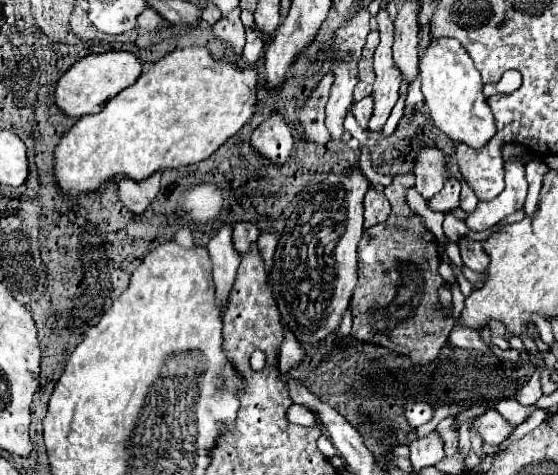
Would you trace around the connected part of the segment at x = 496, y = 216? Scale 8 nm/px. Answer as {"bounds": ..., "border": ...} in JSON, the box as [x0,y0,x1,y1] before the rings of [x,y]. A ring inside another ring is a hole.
{"bounds":[466,158,528,232],"border":[[[510,158],[504,162],[504,170],[506,170],[506,188],[494,200],[478,202],[476,210],[470,212],[466,218],[466,226],[470,230],[474,230],[474,232],[488,230],[496,222],[506,218],[508,214],[512,214],[524,206],[526,192],[528,192],[524,164],[520,160]]]}

